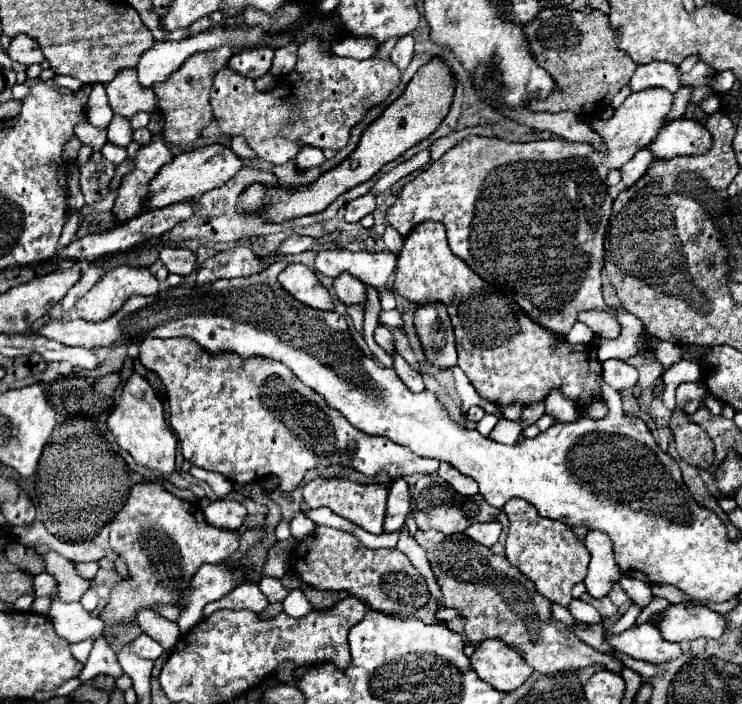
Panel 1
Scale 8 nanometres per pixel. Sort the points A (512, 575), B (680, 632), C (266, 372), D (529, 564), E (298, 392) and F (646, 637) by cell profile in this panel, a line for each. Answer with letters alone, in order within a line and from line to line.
A
B
C E
D
F

